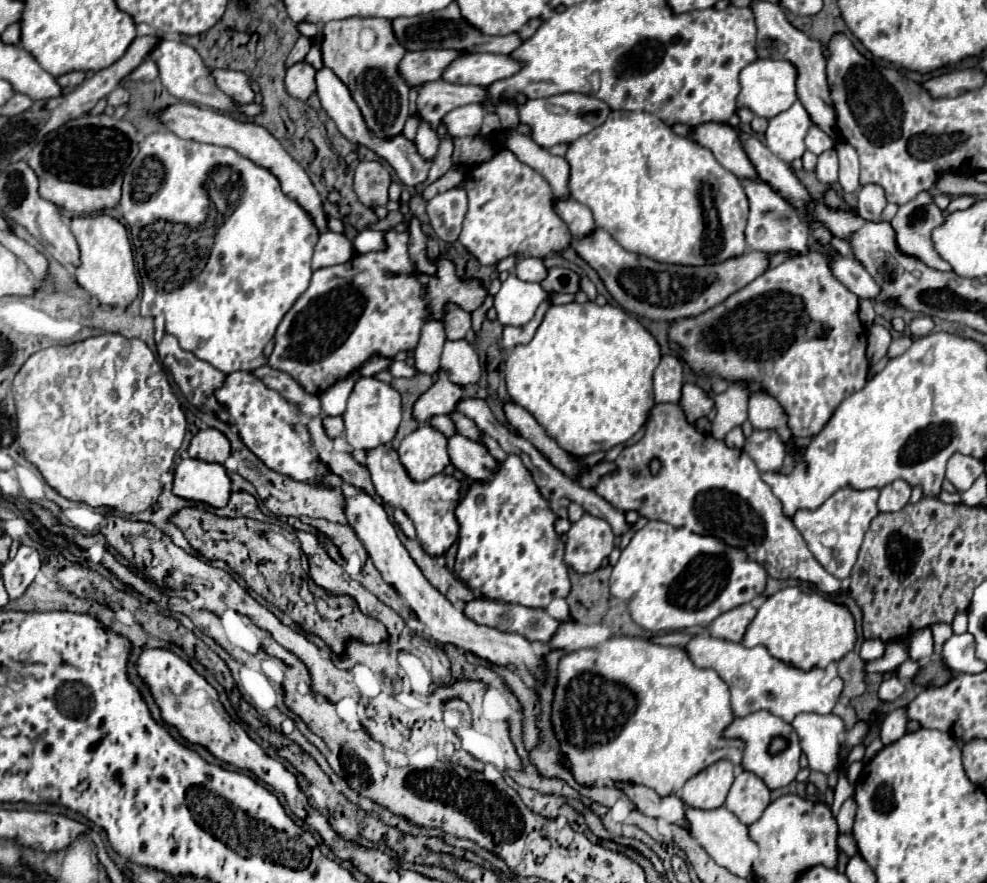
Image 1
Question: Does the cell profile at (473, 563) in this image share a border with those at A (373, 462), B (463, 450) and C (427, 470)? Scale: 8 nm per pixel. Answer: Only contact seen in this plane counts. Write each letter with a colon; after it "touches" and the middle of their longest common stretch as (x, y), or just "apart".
A: touches (455, 516)
B: touches (491, 477)
C: apart

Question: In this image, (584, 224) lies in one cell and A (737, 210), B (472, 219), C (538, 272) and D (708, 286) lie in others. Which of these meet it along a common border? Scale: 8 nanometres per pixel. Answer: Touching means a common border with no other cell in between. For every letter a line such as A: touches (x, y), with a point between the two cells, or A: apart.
A: touches (586, 207)
B: touches (561, 219)
C: apart
D: touches (584, 235)

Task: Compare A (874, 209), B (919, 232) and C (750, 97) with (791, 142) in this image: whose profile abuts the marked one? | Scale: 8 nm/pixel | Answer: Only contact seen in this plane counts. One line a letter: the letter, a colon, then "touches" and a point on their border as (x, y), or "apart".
A: apart
B: apart
C: touches (782, 111)

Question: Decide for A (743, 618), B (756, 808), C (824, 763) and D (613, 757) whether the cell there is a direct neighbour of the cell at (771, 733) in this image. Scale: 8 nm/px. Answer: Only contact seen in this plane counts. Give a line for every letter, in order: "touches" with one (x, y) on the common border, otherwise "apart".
A: apart
B: touches (758, 777)
C: touches (798, 737)
D: touches (736, 739)

